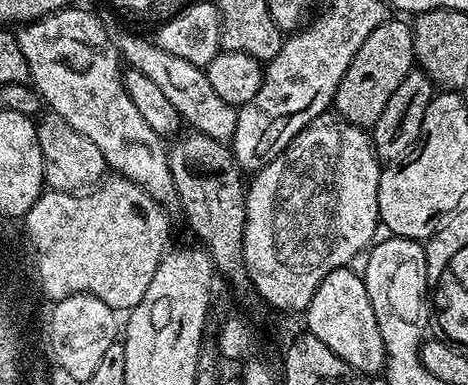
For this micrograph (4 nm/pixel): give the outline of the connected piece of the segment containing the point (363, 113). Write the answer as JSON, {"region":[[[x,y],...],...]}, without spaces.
{"region":[[[388,20],[380,24],[360,44],[360,52],[352,56],[352,64],[348,64],[348,72],[344,72],[344,80],[340,80],[340,88],[336,88],[333,109],[339,118],[363,128],[372,128],[376,120],[380,120],[380,112],[384,112],[392,92],[400,85],[400,80],[415,69],[414,32],[409,21],[394,22]]]}

